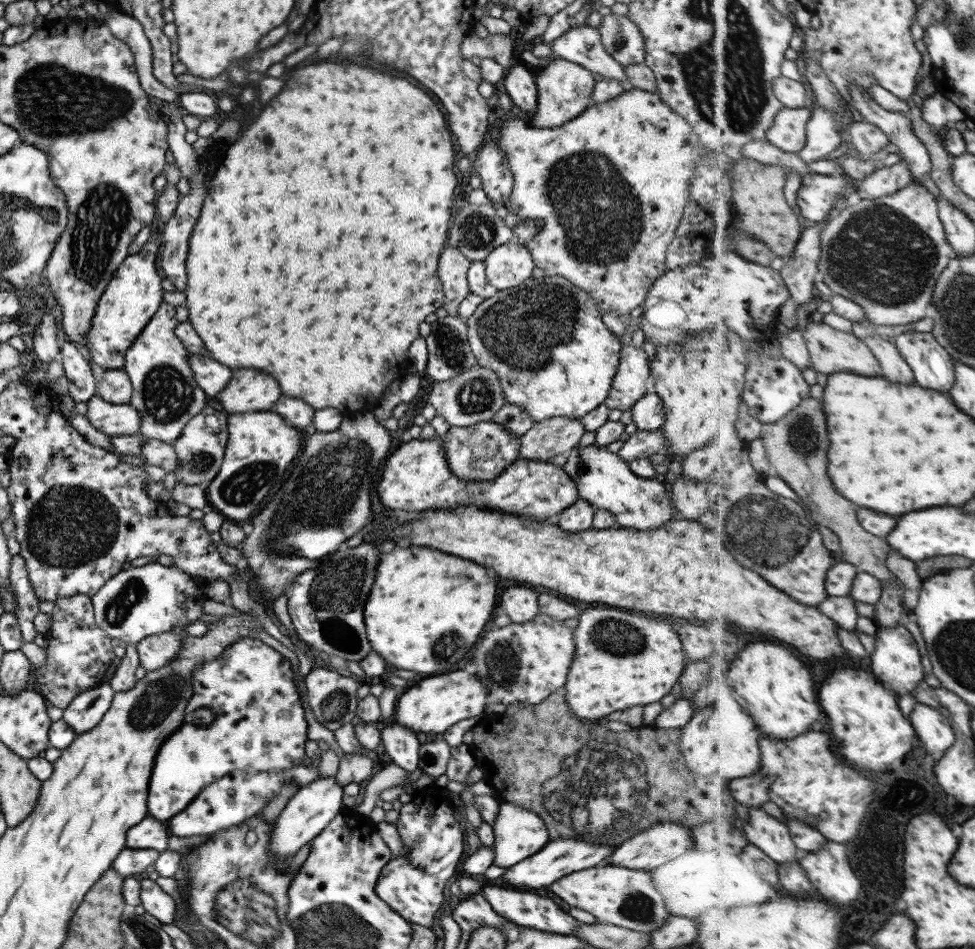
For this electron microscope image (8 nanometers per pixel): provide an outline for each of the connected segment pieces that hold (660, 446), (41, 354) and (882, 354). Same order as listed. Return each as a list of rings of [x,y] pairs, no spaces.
[[[662,429],[655,431],[640,431],[630,435],[622,448],[617,452],[624,462],[648,458],[651,454],[666,453],[669,448],[668,439]]]
[[[44,314],[40,318],[34,336],[34,352],[44,363],[49,364],[49,362],[62,355],[62,345],[58,342],[57,332],[58,328],[56,327],[54,314]]]
[[[880,335],[870,336],[865,339],[865,342],[880,359],[885,376],[888,376],[892,382],[916,384],[915,370],[896,344],[892,344],[887,338]]]

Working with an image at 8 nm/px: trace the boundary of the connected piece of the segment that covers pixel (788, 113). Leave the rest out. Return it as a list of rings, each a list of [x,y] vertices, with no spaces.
[[[784,107],[776,117],[767,138],[789,153],[802,152],[808,144],[808,127],[814,111],[808,108]]]

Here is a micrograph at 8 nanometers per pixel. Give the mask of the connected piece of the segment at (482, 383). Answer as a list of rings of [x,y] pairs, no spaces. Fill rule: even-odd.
[[[474,366],[466,372],[444,382],[434,382],[428,404],[436,409],[451,427],[467,427],[479,422],[492,421],[494,415],[506,405],[498,375],[489,368]]]

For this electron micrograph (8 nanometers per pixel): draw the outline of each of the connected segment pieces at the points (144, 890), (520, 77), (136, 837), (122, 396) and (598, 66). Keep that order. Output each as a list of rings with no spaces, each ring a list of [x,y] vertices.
[[[142,880],[140,882],[141,905],[145,912],[152,914],[161,924],[174,924],[176,902],[172,896],[163,892],[156,882],[152,880]]]
[[[514,65],[506,70],[504,88],[513,104],[525,111],[534,111],[537,107],[538,89],[535,72],[531,67]]]
[[[147,815],[127,833],[126,846],[135,849],[152,848],[161,853],[166,849],[169,835],[167,823],[158,822]]]
[[[123,369],[107,370],[98,379],[96,394],[109,404],[130,404],[133,386]]]
[[[584,24],[570,28],[566,33],[551,41],[551,50],[551,56],[554,58],[568,60],[574,64],[585,66],[593,74],[600,74],[602,78],[619,80],[619,83],[622,83],[624,86],[624,91],[633,88],[632,84],[627,80],[624,66],[620,65],[606,52],[597,27]]]

